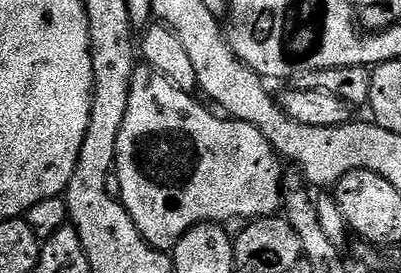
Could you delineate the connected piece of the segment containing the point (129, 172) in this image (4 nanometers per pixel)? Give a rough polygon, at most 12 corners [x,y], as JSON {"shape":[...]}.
{"shape":[[137,65],[118,197],[155,250],[273,217],[257,126]]}

